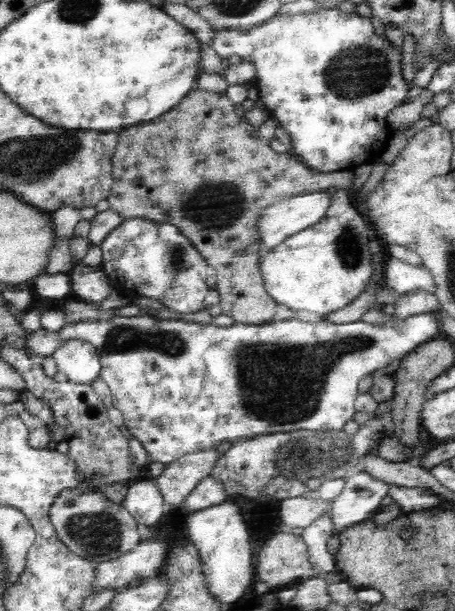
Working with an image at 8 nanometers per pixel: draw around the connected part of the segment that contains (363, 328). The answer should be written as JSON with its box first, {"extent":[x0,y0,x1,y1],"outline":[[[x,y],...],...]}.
{"extent":[17,311,439,463],"outline":[[[437,311],[421,314],[413,314],[411,317],[405,317],[405,321],[397,321],[393,327],[389,327],[389,323],[385,325],[373,325],[363,323],[363,321],[345,322],[335,325],[322,319],[319,323],[305,323],[305,321],[295,319],[274,321],[271,323],[265,322],[261,325],[245,325],[232,324],[227,327],[215,326],[212,324],[202,323],[187,323],[181,320],[159,320],[154,316],[132,316],[121,317],[115,316],[111,320],[103,321],[80,321],[80,323],[66,323],[59,331],[47,331],[42,327],[36,331],[27,334],[24,341],[24,348],[17,348],[18,351],[32,352],[36,355],[43,355],[44,358],[49,357],[55,349],[68,338],[83,338],[88,341],[99,352],[101,358],[100,378],[108,385],[112,395],[112,405],[119,409],[123,414],[124,424],[129,429],[132,437],[136,437],[140,444],[146,449],[148,463],[163,463],[173,461],[175,458],[181,457],[183,454],[190,453],[191,450],[205,450],[211,446],[219,447],[220,443],[227,441],[233,443],[237,441],[237,437],[257,437],[263,433],[277,433],[277,431],[289,432],[297,430],[311,430],[318,432],[332,432],[335,430],[343,430],[343,425],[347,421],[353,419],[356,413],[355,397],[359,391],[357,385],[371,371],[387,367],[389,363],[399,361],[405,357],[405,353],[409,353],[417,345],[421,345],[427,338],[434,337],[439,333],[439,316]]]}

